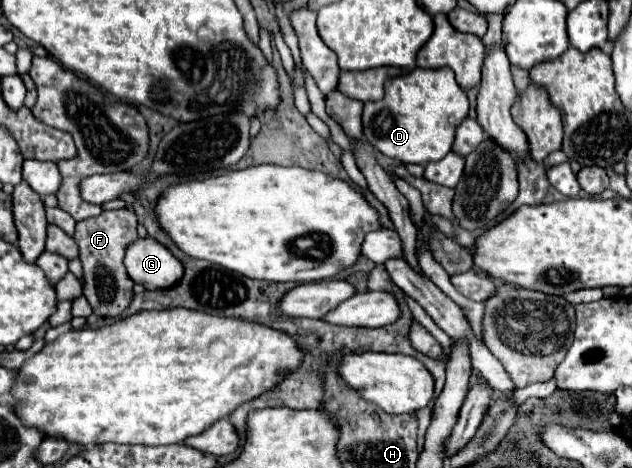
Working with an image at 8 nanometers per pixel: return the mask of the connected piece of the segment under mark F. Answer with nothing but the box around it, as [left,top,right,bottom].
[75,208,137,316]

